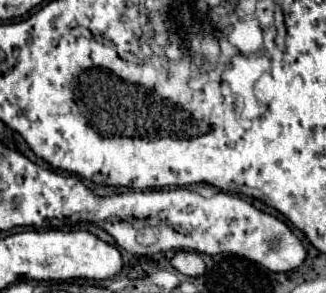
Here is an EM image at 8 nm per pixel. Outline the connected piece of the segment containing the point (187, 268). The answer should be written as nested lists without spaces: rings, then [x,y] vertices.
[[[177,252],[170,263],[185,276],[201,276],[205,272],[205,262],[197,252]]]

